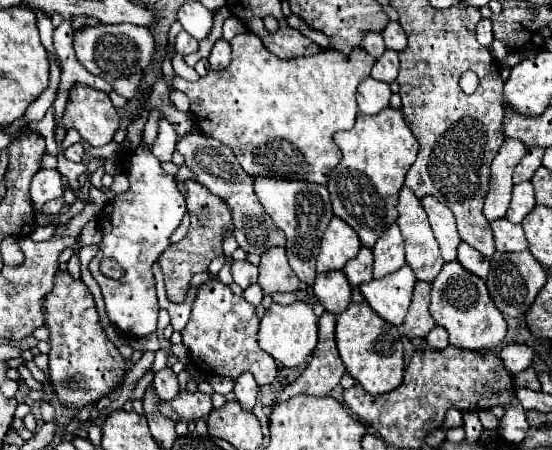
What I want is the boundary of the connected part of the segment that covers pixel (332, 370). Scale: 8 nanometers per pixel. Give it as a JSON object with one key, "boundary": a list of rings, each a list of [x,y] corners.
{"boundary":[[[324,311],[318,325],[320,325],[318,327],[320,339],[318,339],[318,345],[312,353],[312,359],[310,359],[306,371],[292,385],[284,387],[278,393],[276,403],[286,401],[288,397],[294,397],[300,393],[324,397],[340,383],[340,377],[346,373],[346,367],[338,355],[336,343],[334,343],[336,315]]]}

